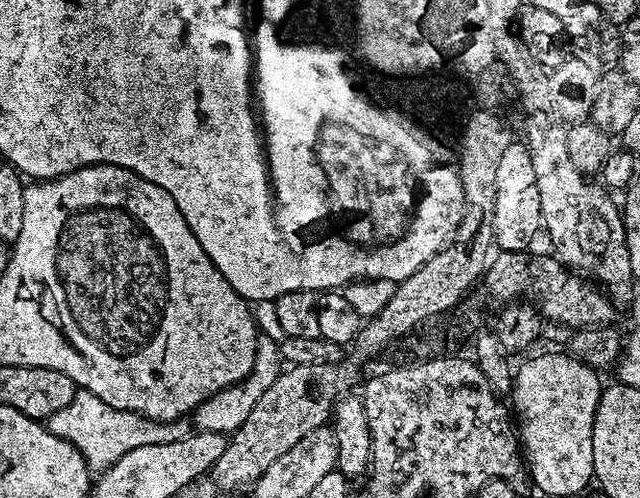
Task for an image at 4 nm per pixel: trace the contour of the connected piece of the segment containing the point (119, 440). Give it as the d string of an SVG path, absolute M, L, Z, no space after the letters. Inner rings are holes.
M78 389L77 393L60 411L55 411L47 419L49 428L59 441L71 443L73 449L83 455L83 459L89 464L90 470L104 471L109 469L127 451L135 451L137 447L147 447L148 445L162 445L168 441L177 441L186 436L187 429L181 423L166 423L163 421L151 421L148 417L141 417L138 413L123 411L103 403L91 391Z

